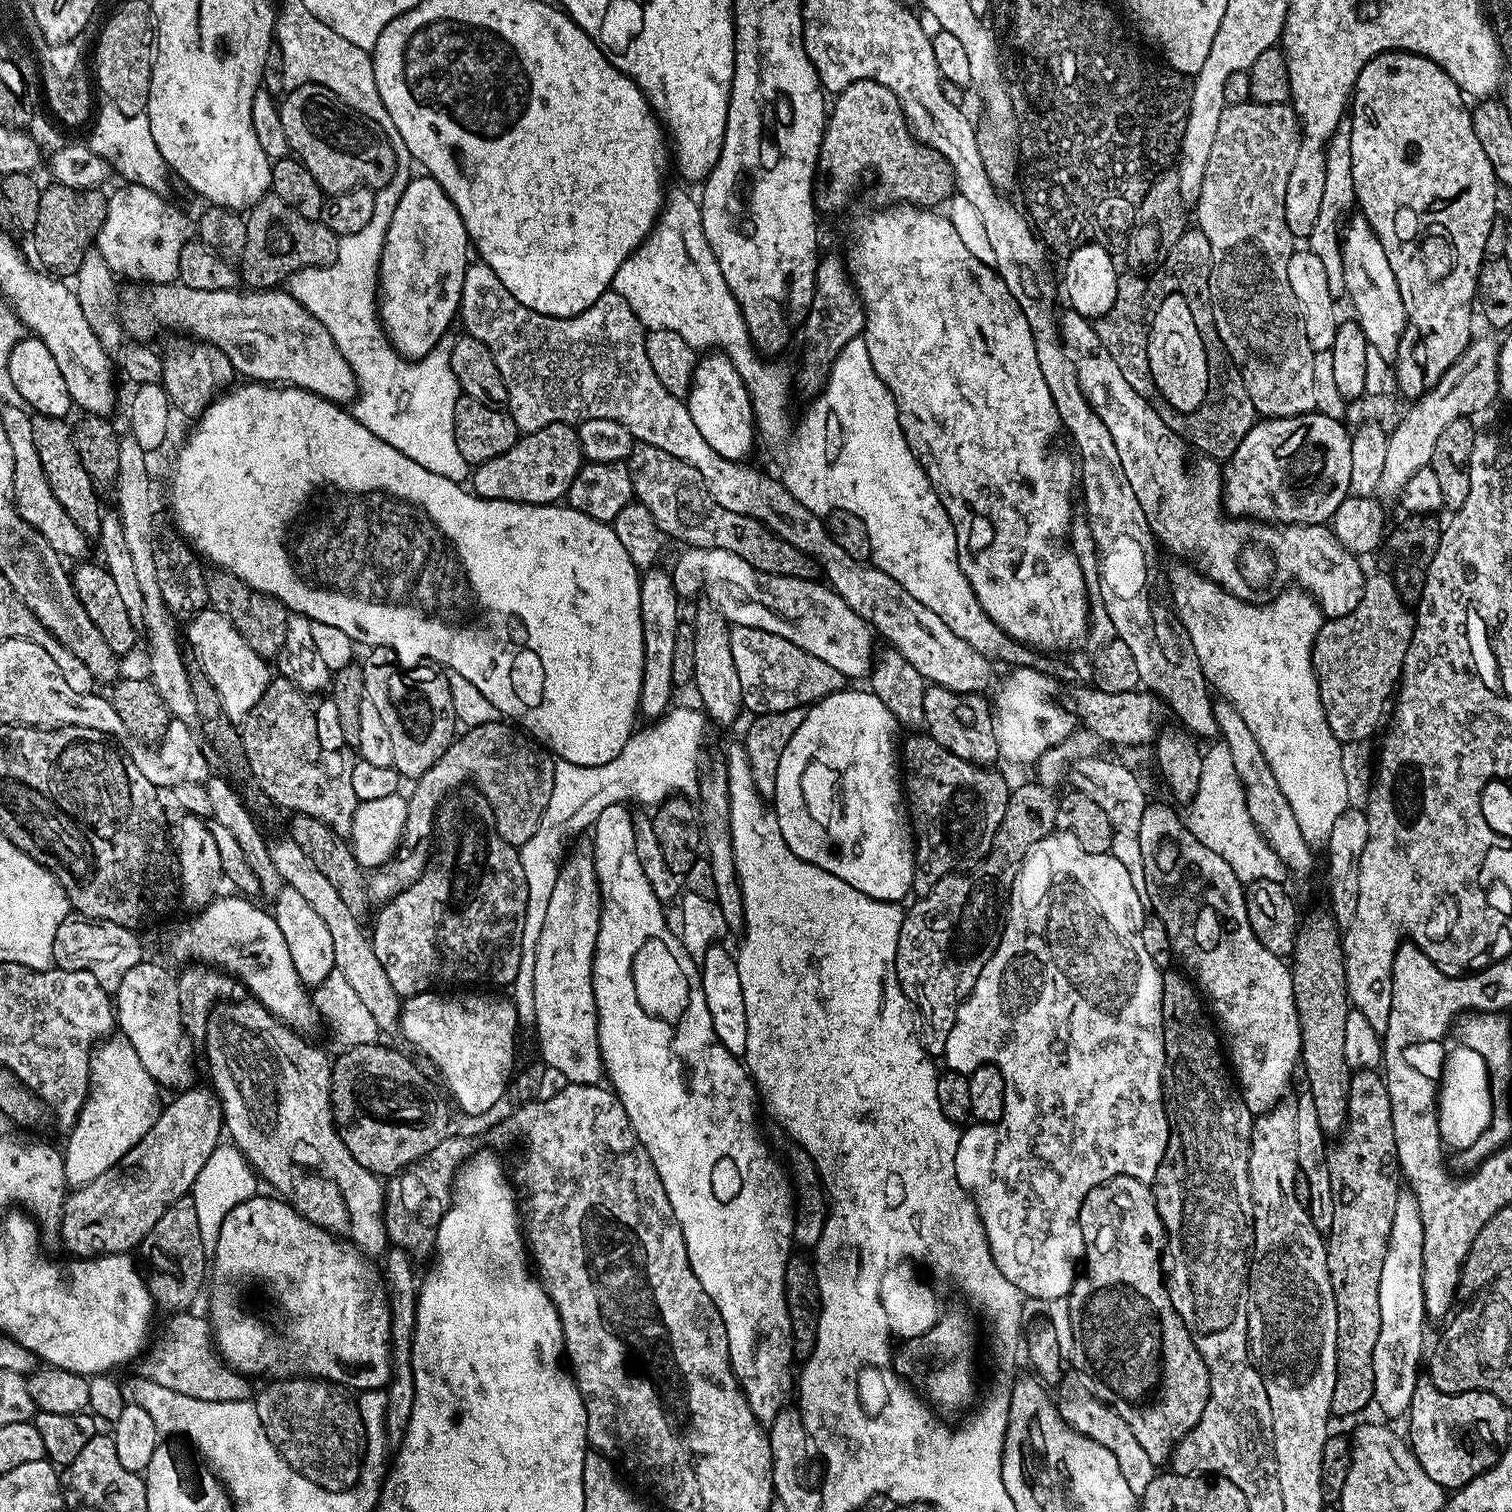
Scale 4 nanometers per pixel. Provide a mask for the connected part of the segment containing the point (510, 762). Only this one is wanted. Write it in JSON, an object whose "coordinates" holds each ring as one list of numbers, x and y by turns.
{"coordinates":[[500,720,486,722,482,726,474,726,467,729,463,734,457,735,451,746,446,750,446,754,442,754,442,758,438,762,434,762,434,766,430,766,430,770,426,770,426,774,422,774,413,783,416,785,412,788,412,796,407,797,409,825,435,825,436,814,440,811,449,793,453,790,463,789,467,785,464,784,467,780,473,780,476,783,473,784,475,791,479,792,492,808,496,833,506,842,517,846,530,842,530,838,534,838,534,834,546,814,554,790,556,760,552,753,537,741,525,735,519,727]]}

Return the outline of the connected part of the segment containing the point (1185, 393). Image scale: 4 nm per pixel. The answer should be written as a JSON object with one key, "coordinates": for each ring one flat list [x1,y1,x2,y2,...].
{"coordinates":[[1175,294,1166,295,1166,303,1164,303,1164,308,1158,305,1158,315,1156,315,1156,325,1150,330,1150,362,1152,363,1152,372,1156,372,1156,380,1158,381,1158,387,1164,388,1165,394,1168,395,1168,400,1172,400,1172,404,1176,404,1175,408,1172,410,1173,413,1178,414,1182,408,1190,408,1196,412,1192,407,1192,404,1195,404,1198,409,1200,405,1200,396,1204,394,1204,350,1200,349,1200,345,1205,343,1205,337,1199,338,1196,340,1196,331,1198,331,1193,325,1192,316,1188,316,1188,308,1184,308,1184,300,1179,300]]}

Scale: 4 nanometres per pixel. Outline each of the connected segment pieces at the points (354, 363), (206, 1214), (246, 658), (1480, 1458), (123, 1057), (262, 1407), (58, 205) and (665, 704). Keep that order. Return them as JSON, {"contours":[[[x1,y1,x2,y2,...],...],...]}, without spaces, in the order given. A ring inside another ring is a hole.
{"contours":[[[393,182,387,188,377,189,374,198,374,218,358,234,340,237,338,258,332,264,321,268,303,268,286,281,286,291,299,304,306,306,326,330,330,330,330,338,334,338,334,346,342,350,342,358,350,362,350,370,356,375,356,398,351,401,350,411,355,420,370,434,382,438,382,442,394,446,402,454,406,454,408,462,418,462,418,466,426,466,430,474,442,474,442,478,450,478,455,484,464,484,470,476,470,466,466,458,462,458,462,450,458,450,454,438,454,406,460,399,460,383,454,378,454,370,450,366,451,347,441,342,430,354,420,360,409,360,400,355,384,335,380,327,378,315,378,289,380,287,380,255,386,242,386,234,390,226,390,218,394,218,394,206,398,206,398,198,402,191,399,183]],[[215,1145,209,1152,210,1156,202,1168,195,1173,193,1185,190,1189,192,1204,194,1206,194,1223,199,1228,201,1253,205,1259,210,1260,217,1250,218,1235,221,1233,222,1222,225,1216,236,1205,248,1201,259,1191,259,1179,255,1169,248,1163,236,1145]],[[210,606,200,611,197,616,187,621,188,640,186,636,186,644,192,647,191,655,200,663,200,669,206,674,206,678,210,678,210,682,214,686,214,690,220,693,220,701,222,702,222,710,229,716,233,722,243,721,248,715,248,709,255,704,258,699,258,687,271,684,274,672,268,669,269,661,265,657,257,654,246,642,246,638,242,638,242,634,230,622,230,618,226,618,218,610,214,610]],[[1424,1378,1417,1383,1412,1405,1406,1413,1407,1439,1422,1470,1444,1490,1455,1490,1494,1467,1500,1459,1504,1445,1510,1440,1507,1436,1508,1412,1501,1400,1487,1392,1439,1392,1431,1380]],[[123,1036,109,1037,92,1051,89,1096,64,1145,64,1173,69,1187,89,1184,117,1164,143,1137,151,1133,163,1112,160,1087,147,1073,137,1051]],[[280,1378,275,1381,277,1384,268,1384,264,1389,257,1391,254,1396,254,1403,258,1410,258,1418,262,1418,262,1426,270,1438,270,1442,282,1454,282,1458,291,1468,301,1472,306,1479,314,1482,323,1488,329,1488,332,1492,343,1492,357,1487,360,1479,360,1470,362,1467,362,1453,366,1447,366,1426,360,1417,360,1411,356,1409,356,1401,343,1387,337,1386,327,1380,318,1380,315,1378]],[[55,182,49,183,49,185,49,188,47,185,40,193,38,218,36,219,36,225,30,229,30,236,32,236,33,246,36,247,36,256,41,260,39,263,49,273,60,278,68,278,78,270,78,266,82,266,82,258,93,247,94,241,99,237,100,227,108,213,108,201,105,193,95,188,87,188,84,192,76,192,70,186,62,186]],[[653,566,640,578,640,609,642,610,642,644,644,646,644,665,642,666,642,686,640,687,639,715,659,718,668,711,674,691,673,659,676,645,676,603,678,597,672,577,660,566]]]}

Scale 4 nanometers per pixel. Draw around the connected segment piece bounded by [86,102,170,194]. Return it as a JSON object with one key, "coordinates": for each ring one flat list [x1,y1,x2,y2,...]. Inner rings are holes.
{"coordinates":[[107,102,101,105,91,125,92,133,86,137,88,148,94,150,94,154,101,156,115,171,117,168,125,176,123,179,127,183,146,186,146,190,154,190,161,194,167,193,170,169,158,150,158,142,154,142,154,134,150,134,147,115,127,116,122,114,122,110,118,110,118,106]]}

